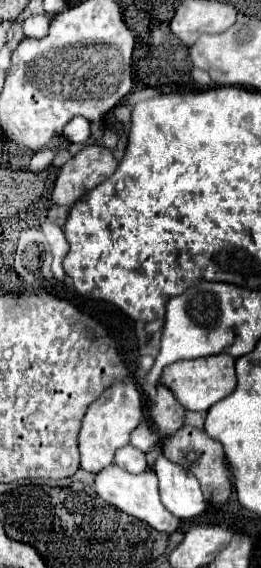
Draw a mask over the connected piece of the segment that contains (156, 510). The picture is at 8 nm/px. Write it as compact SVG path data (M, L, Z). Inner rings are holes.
M110 465L108 469L102 469L98 475L96 475L96 481L94 481L94 489L96 493L110 505L118 507L120 511L136 517L136 519L142 519L146 521L150 527L154 527L156 531L160 533L168 533L172 535L178 525L180 525L180 519L174 517L160 501L160 495L158 495L158 477L154 471L144 471L140 475L132 475L124 469L120 469L118 465Z

